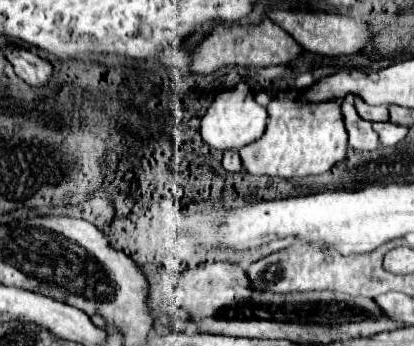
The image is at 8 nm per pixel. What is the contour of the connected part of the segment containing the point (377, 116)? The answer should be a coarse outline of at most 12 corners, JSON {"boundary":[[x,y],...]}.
{"boundary":[[355,99],[359,117],[365,121],[387,121],[387,107],[373,107]]}

